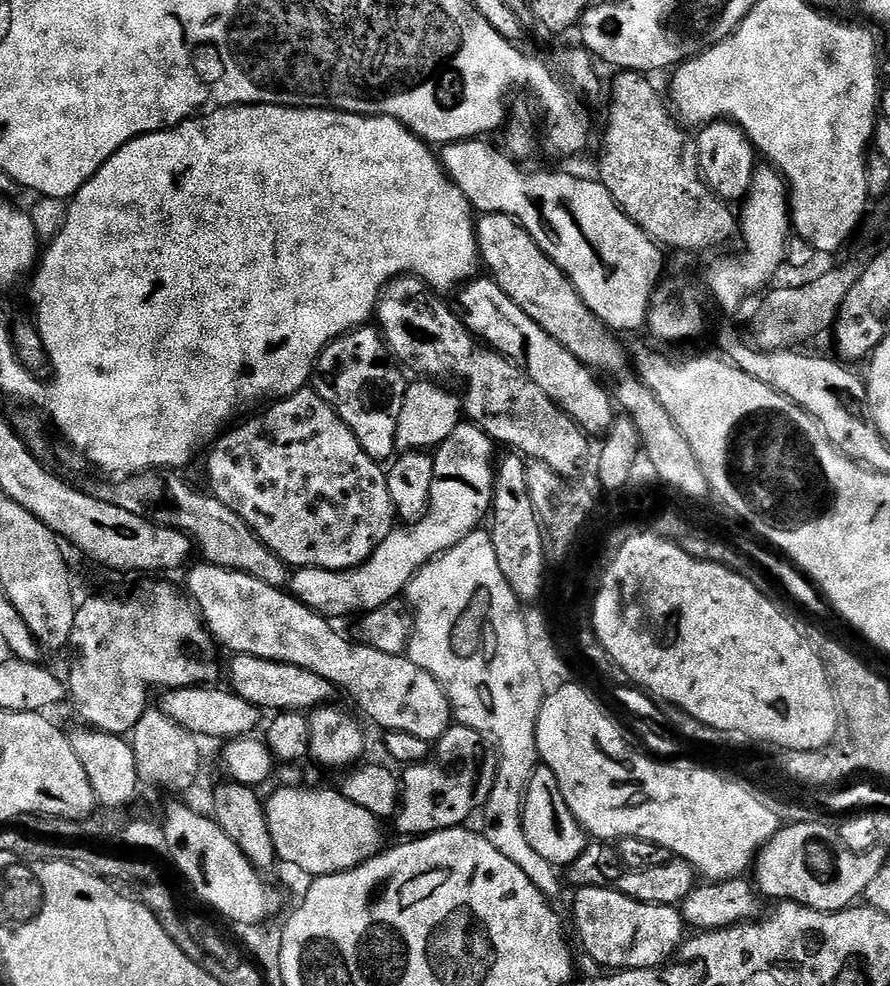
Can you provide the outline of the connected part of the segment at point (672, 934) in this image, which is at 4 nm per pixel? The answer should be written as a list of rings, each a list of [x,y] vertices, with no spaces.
[[[609,886],[607,888],[577,888],[574,895],[576,897],[572,900],[572,916],[576,919],[576,932],[580,935],[583,951],[590,954],[591,958],[594,958],[595,962],[600,964],[600,967],[604,970],[631,970],[633,968],[658,968],[665,962],[671,961],[672,955],[677,955],[678,949],[685,943],[686,925],[684,923],[683,915],[673,906],[658,906],[657,904],[647,904],[646,902],[638,902],[634,898],[630,898],[626,894],[616,891],[615,887]]]

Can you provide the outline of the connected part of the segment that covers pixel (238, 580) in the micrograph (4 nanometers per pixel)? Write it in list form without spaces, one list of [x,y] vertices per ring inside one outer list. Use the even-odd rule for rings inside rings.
[[[207,562],[199,563],[193,563],[187,569],[186,592],[208,633],[221,649],[229,648],[229,653],[232,654],[302,666],[314,674],[322,674],[322,678],[335,684],[337,689],[344,691],[345,688],[356,699],[357,706],[388,732],[414,734],[414,738],[435,742],[442,734],[446,734],[448,728],[453,727],[452,703],[449,702],[448,695],[435,678],[426,674],[426,670],[419,668],[407,655],[386,654],[351,639],[348,641],[342,633],[335,632],[328,625],[331,623],[325,617],[306,607],[291,591],[266,586],[266,582],[250,578],[250,574],[231,572],[228,568],[219,568]]]

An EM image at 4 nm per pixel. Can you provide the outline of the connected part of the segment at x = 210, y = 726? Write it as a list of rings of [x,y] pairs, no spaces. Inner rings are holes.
[[[197,686],[195,688],[173,688],[165,691],[158,704],[159,711],[164,712],[171,720],[178,722],[187,732],[197,738],[209,736],[212,740],[227,742],[239,736],[253,735],[260,724],[261,709],[255,708],[246,698],[237,692],[221,686]]]

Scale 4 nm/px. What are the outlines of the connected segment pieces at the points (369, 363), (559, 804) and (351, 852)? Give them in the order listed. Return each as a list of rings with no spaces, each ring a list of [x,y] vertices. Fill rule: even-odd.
[[[372,326],[339,336],[316,362],[314,391],[338,413],[346,426],[350,426],[366,454],[377,462],[391,461],[397,451],[398,414],[402,414],[402,398],[409,386],[403,375],[405,373],[390,355],[383,335]]]
[[[537,767],[524,792],[524,833],[526,842],[534,846],[534,851],[542,854],[546,862],[557,866],[572,864],[574,858],[578,858],[578,854],[582,854],[582,850],[590,843],[588,833],[574,818],[570,806],[566,806],[560,793],[558,778],[554,778],[549,768]]]
[[[335,787],[280,788],[272,797],[267,797],[266,811],[277,857],[285,860],[290,867],[305,872],[308,878],[335,876],[338,872],[361,867],[375,861],[385,847],[381,817],[370,814],[370,810],[362,810],[362,806],[354,806],[354,802],[350,802],[350,798],[343,796]]]

